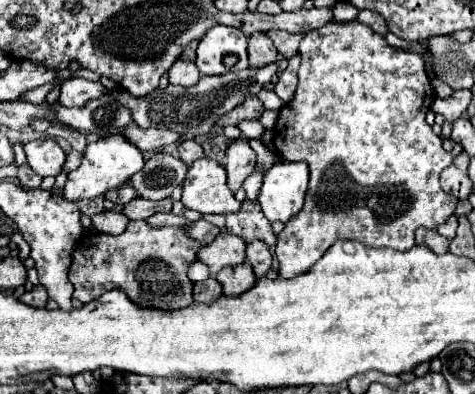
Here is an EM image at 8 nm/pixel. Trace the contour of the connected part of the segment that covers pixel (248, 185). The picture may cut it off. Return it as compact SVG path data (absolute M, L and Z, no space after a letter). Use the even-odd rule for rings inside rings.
M253 172L253 174L245 180L245 184L243 184L243 188L245 188L245 192L247 192L247 198L249 198L251 202L257 202L257 196L259 196L259 190L261 190L261 178L263 178L263 174Z

